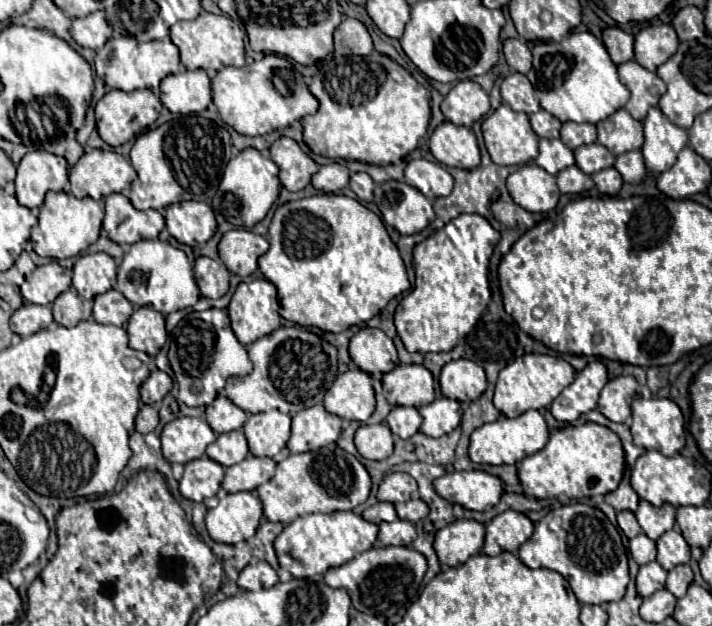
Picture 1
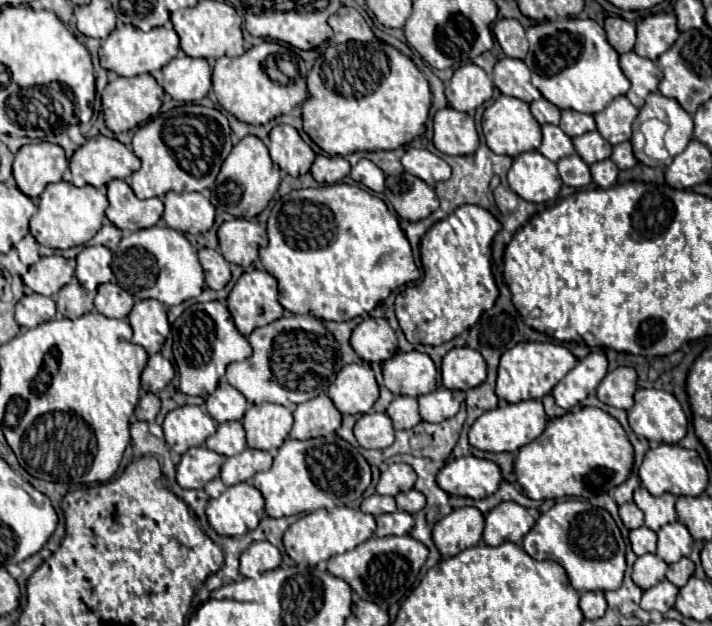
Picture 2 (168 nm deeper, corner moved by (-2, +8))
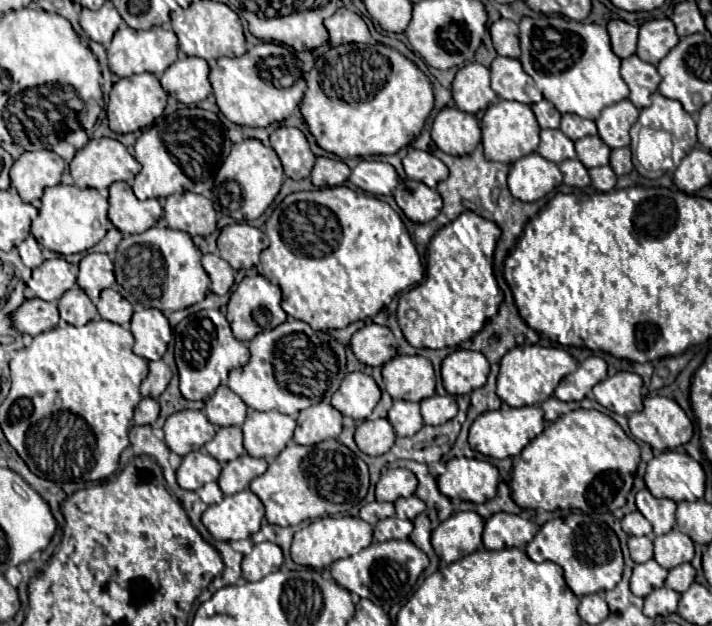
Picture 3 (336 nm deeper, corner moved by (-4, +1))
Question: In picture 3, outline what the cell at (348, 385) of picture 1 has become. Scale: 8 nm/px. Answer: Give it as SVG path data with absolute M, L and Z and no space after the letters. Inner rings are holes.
M348 373L340 389L332 395L332 405L352 419L368 419L376 403L380 401L380 389L376 381L366 373Z

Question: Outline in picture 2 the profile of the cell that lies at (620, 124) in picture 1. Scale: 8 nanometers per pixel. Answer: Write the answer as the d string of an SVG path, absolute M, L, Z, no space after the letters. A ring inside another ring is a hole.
M618 96L602 112L594 114L598 132L612 146L632 138L632 122L636 116L638 116L638 108L634 108L626 96Z

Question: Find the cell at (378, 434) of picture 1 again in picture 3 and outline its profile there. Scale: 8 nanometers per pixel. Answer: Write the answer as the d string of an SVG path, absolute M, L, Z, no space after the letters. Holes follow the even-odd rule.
M374 419L374 421L362 421L356 427L354 441L358 449L366 455L384 455L392 449L396 439L396 433L388 419Z

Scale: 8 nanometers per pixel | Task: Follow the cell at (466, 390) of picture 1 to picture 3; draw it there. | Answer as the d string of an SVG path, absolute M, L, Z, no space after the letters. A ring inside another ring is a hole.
M456 349L442 361L442 381L450 395L466 395L482 387L488 371L488 359L478 351Z

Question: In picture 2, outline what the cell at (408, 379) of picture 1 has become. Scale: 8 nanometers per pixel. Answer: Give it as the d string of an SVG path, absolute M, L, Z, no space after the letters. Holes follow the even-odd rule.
M396 352L382 364L384 386L394 396L428 394L436 390L436 366L428 354L422 352Z

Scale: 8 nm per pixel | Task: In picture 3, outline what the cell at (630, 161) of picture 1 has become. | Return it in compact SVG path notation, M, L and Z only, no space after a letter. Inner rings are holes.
M620 147L620 149L612 149L610 153L610 167L614 169L616 175L626 175L632 171L632 153L630 147Z

